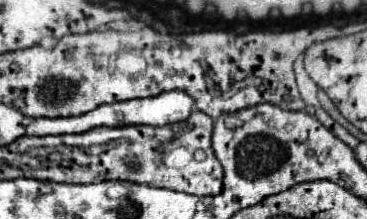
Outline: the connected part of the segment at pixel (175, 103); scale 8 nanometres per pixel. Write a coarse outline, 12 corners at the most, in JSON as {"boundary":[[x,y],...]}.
{"boundary":[[186,91],[114,103],[114,113],[144,125],[186,121]]}

